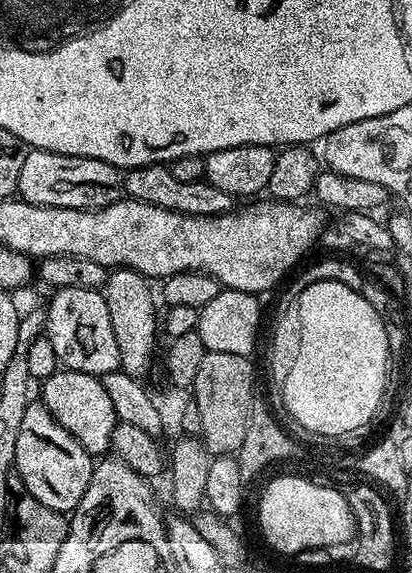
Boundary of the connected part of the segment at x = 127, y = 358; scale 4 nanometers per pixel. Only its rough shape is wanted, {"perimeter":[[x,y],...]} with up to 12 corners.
{"perimeter":[[109,271],[102,289],[121,371],[137,378],[152,364],[156,332],[149,279]]}

